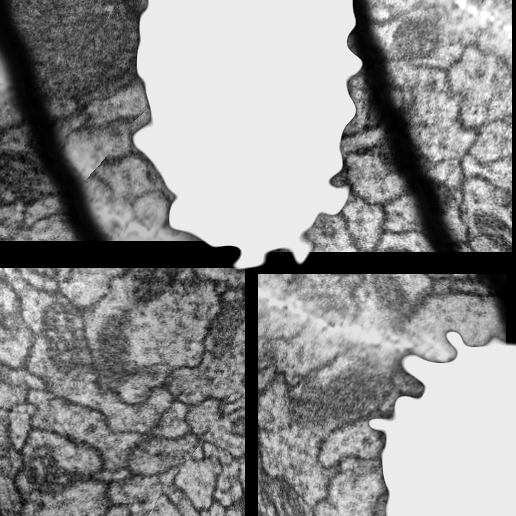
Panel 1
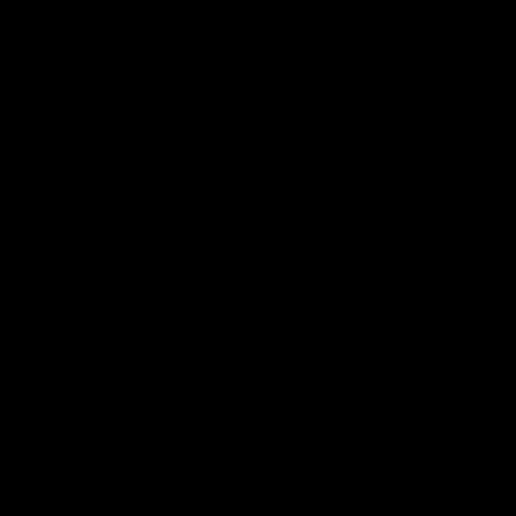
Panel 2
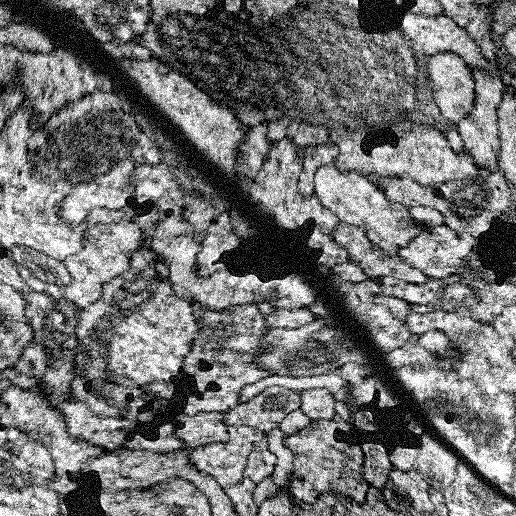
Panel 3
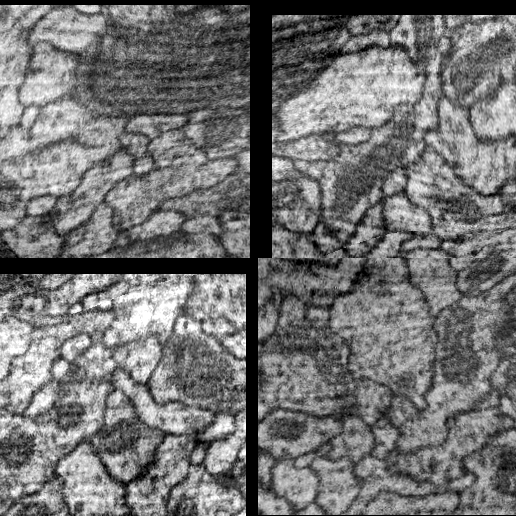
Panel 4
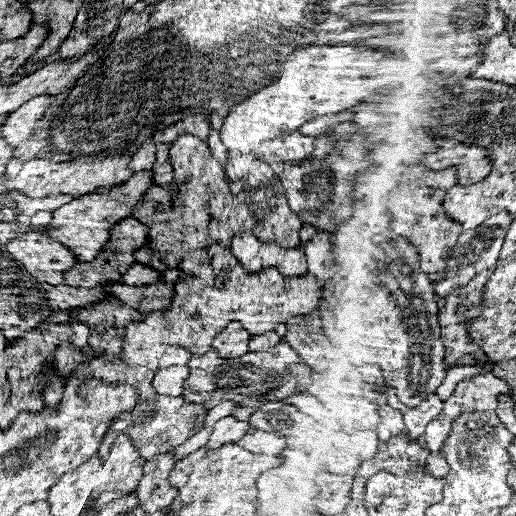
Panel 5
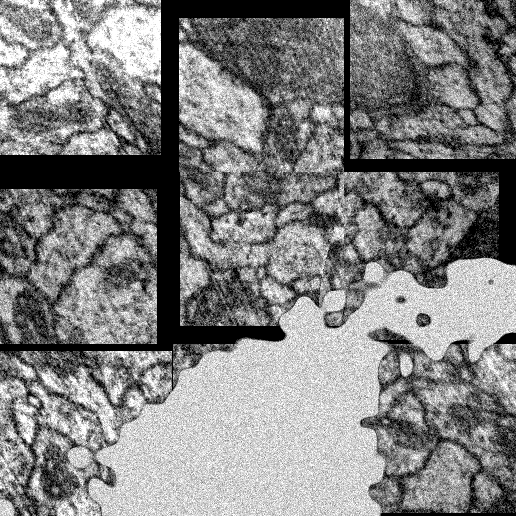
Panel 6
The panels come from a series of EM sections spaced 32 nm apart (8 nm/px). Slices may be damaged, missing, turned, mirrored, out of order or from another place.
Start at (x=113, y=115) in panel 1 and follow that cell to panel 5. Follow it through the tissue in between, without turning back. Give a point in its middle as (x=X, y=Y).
(x=42, y=181)

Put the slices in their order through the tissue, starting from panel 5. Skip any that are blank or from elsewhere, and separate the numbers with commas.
5, 3, 1, 6, 4

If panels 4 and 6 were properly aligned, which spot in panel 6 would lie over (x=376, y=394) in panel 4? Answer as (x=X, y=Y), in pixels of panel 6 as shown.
(x=154, y=380)

